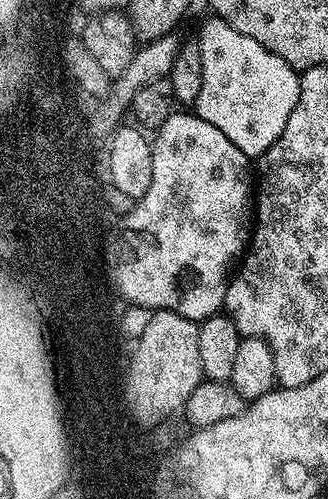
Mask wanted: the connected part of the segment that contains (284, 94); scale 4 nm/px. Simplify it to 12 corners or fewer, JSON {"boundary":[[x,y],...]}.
{"boundary":[[225,20],[200,28],[196,115],[259,158],[301,73]]}

